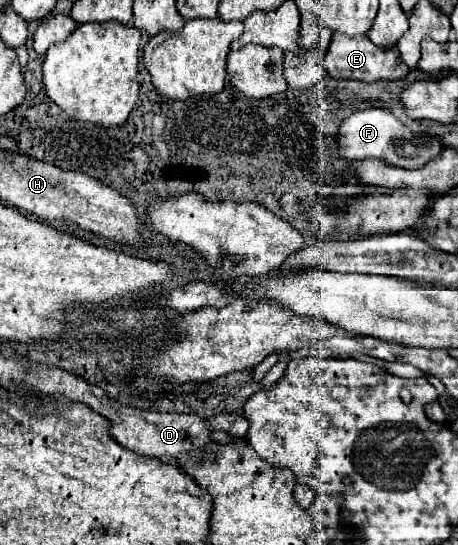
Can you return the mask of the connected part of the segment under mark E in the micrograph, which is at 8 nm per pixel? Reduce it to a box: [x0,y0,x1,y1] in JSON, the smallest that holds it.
[325,32,409,82]

